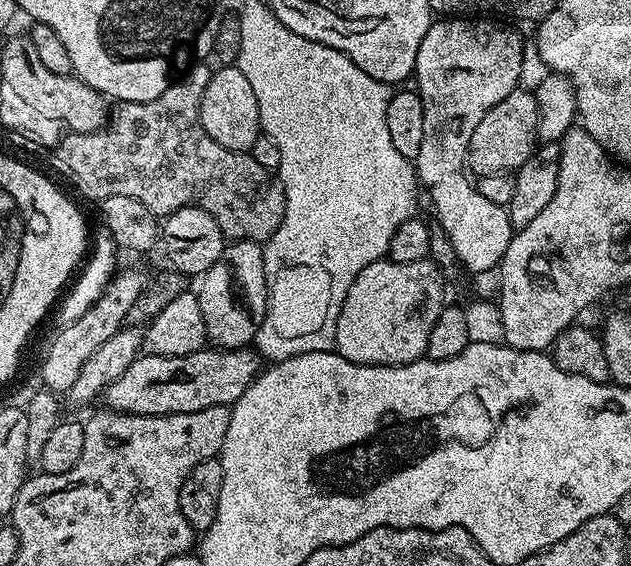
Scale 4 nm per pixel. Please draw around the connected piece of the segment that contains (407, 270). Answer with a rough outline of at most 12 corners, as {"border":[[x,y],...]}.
{"border":[[431,259],[370,263],[350,283],[335,352],[405,365],[444,310]]}

